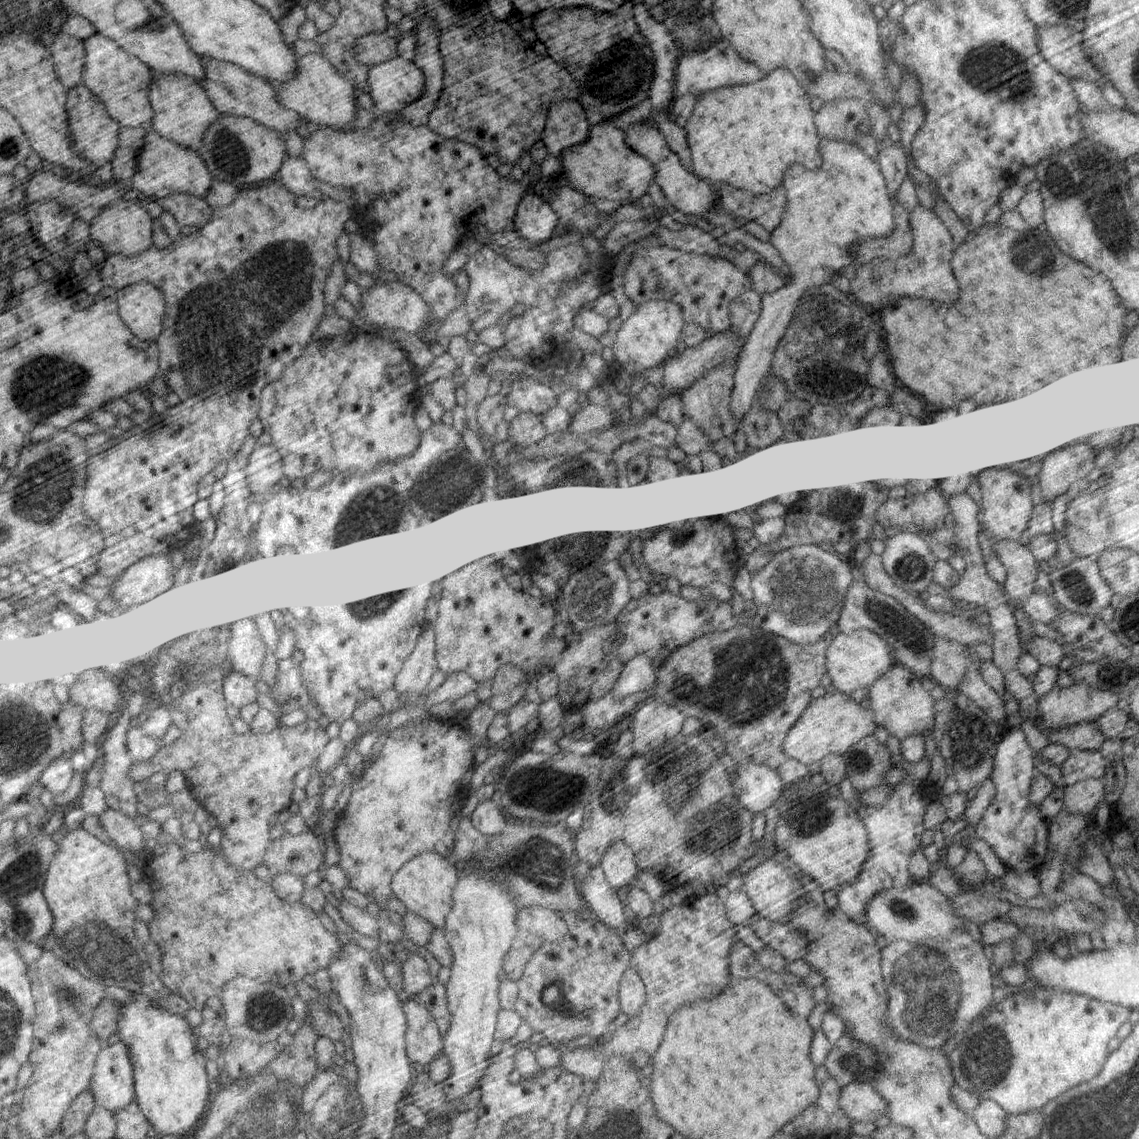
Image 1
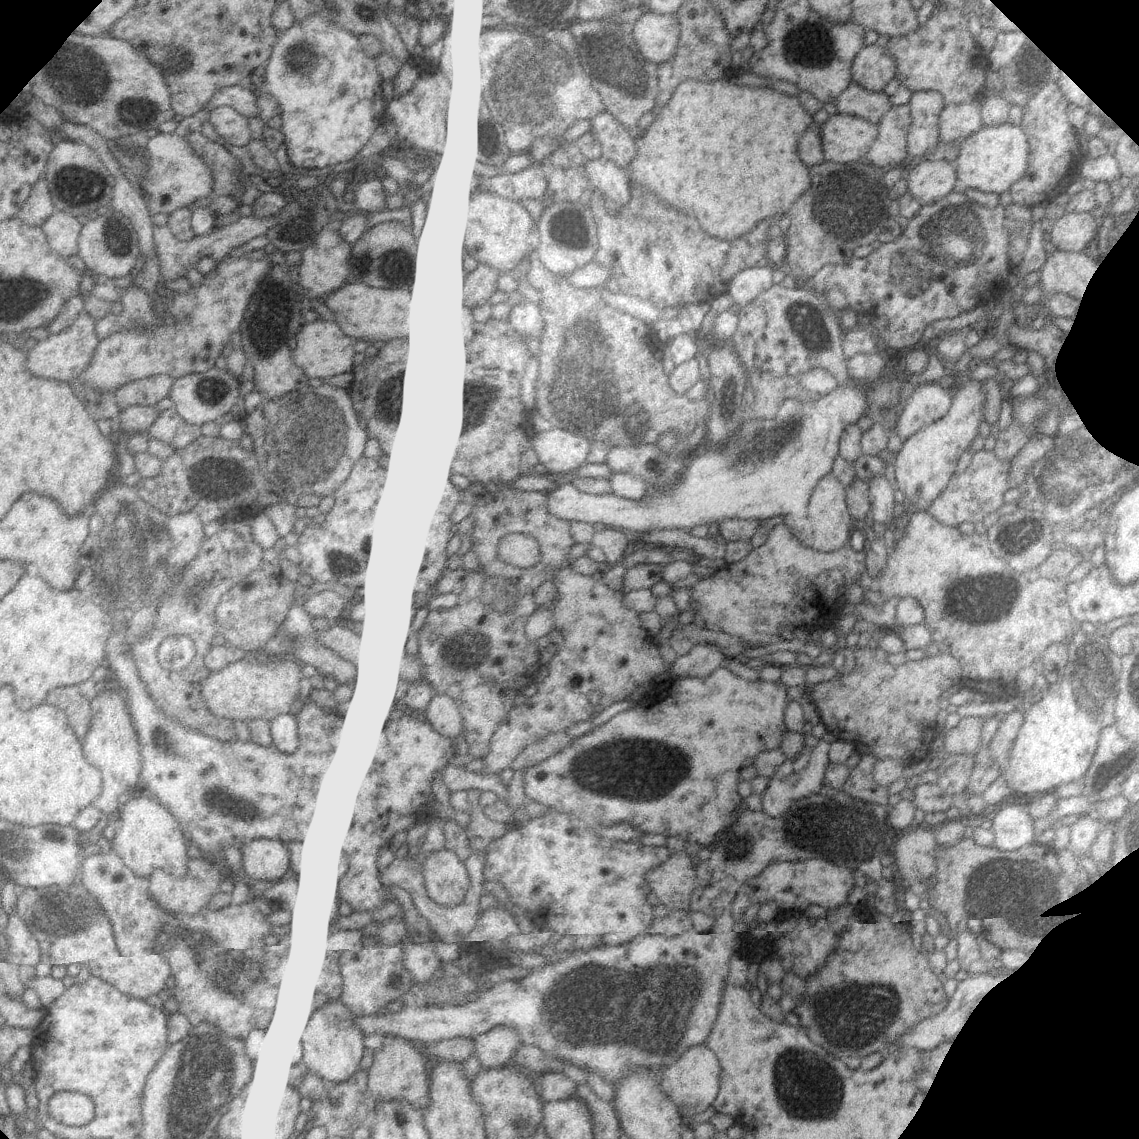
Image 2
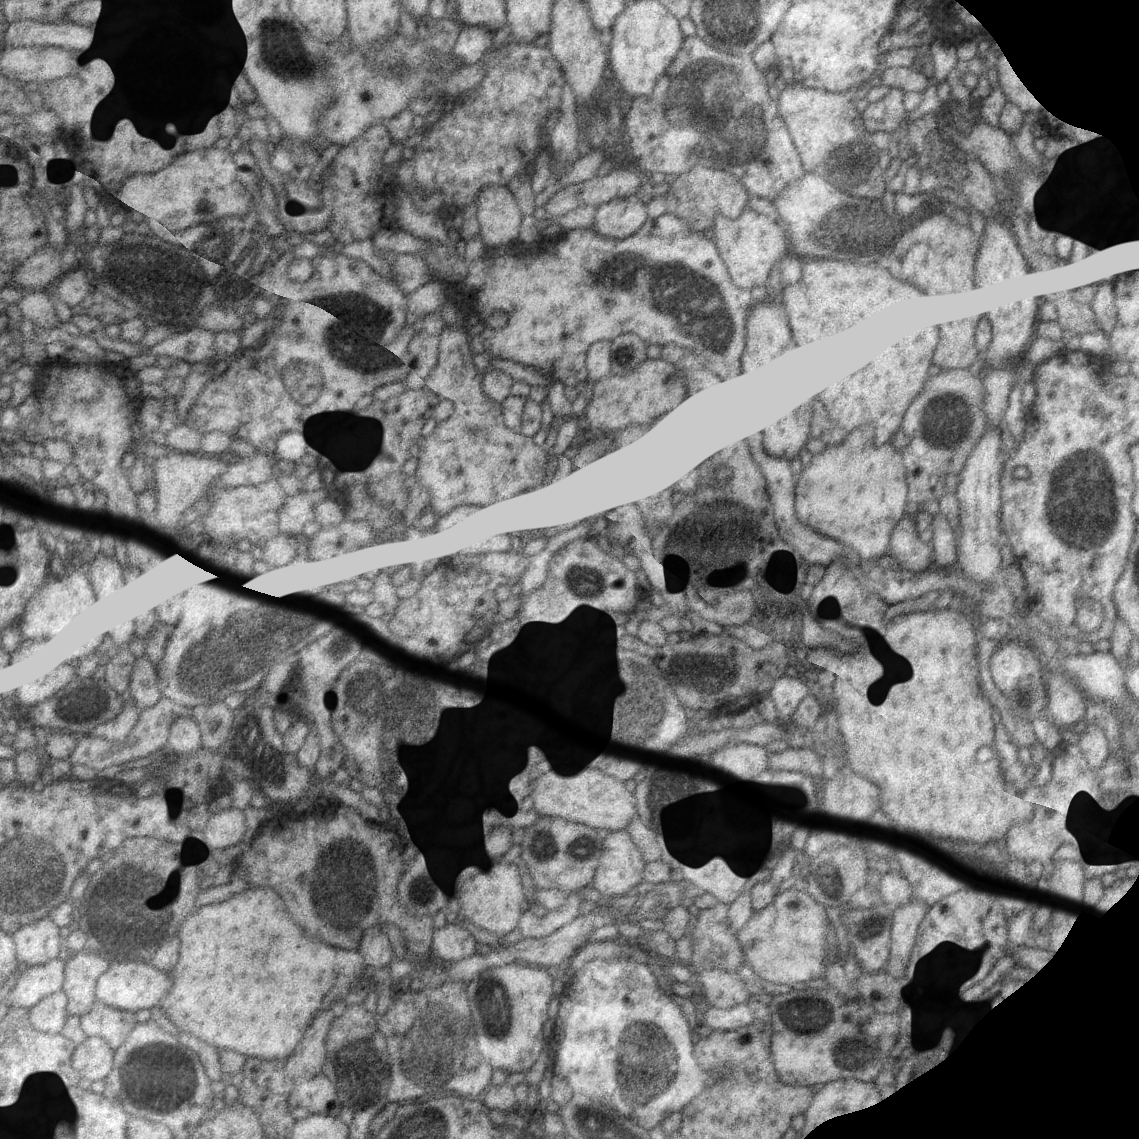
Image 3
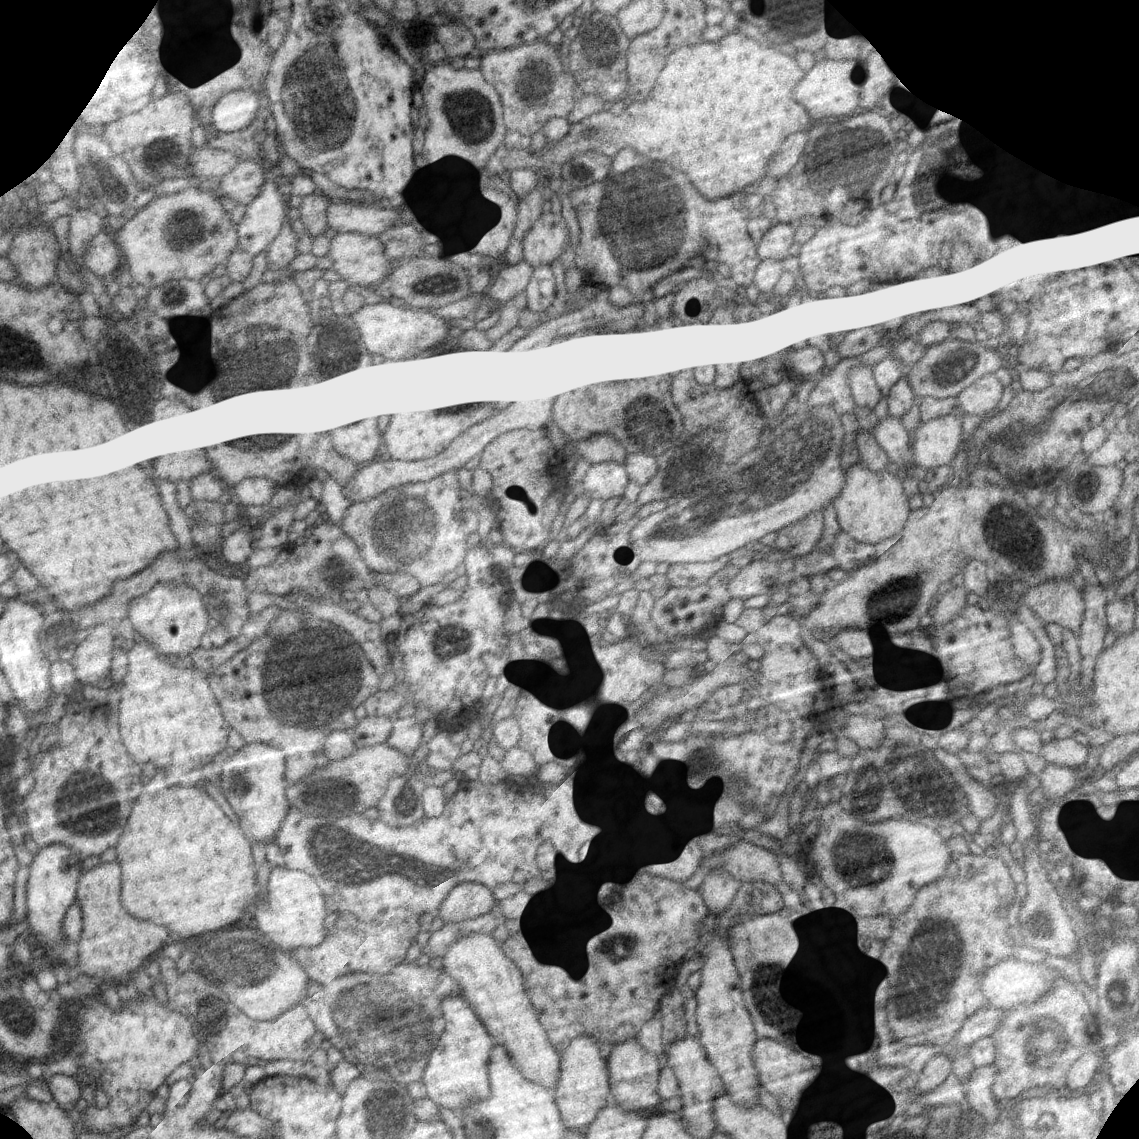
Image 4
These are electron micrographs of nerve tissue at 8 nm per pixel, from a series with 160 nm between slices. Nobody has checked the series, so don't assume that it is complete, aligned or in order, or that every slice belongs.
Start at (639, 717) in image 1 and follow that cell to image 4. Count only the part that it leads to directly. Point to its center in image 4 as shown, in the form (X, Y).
(608, 480)

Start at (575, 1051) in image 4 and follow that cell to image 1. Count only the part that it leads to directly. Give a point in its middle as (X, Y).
(236, 92)

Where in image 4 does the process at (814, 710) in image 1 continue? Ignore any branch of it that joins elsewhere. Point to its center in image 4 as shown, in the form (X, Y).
(388, 330)

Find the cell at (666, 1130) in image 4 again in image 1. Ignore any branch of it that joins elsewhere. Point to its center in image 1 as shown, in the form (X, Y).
(183, 109)

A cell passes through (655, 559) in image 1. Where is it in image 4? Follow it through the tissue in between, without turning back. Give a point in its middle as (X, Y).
(444, 647)

